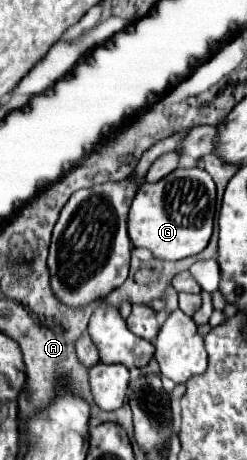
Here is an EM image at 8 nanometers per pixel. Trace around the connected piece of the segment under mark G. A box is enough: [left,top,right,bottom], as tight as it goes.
[129,167,215,261]

